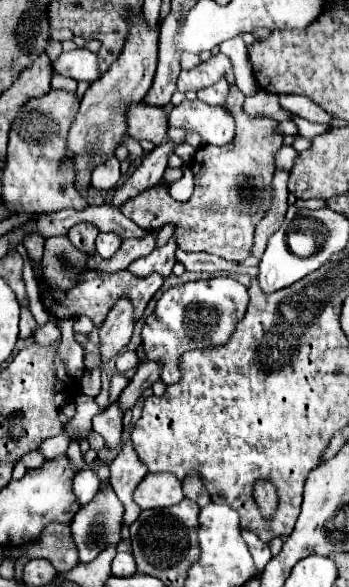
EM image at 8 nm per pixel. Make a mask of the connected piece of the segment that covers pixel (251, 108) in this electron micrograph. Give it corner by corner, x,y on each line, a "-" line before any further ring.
258,91
254,97
248,97
244,103
244,111
252,117
272,117
276,121
292,121
294,115
286,111
278,103
278,95
268,93
268,91

